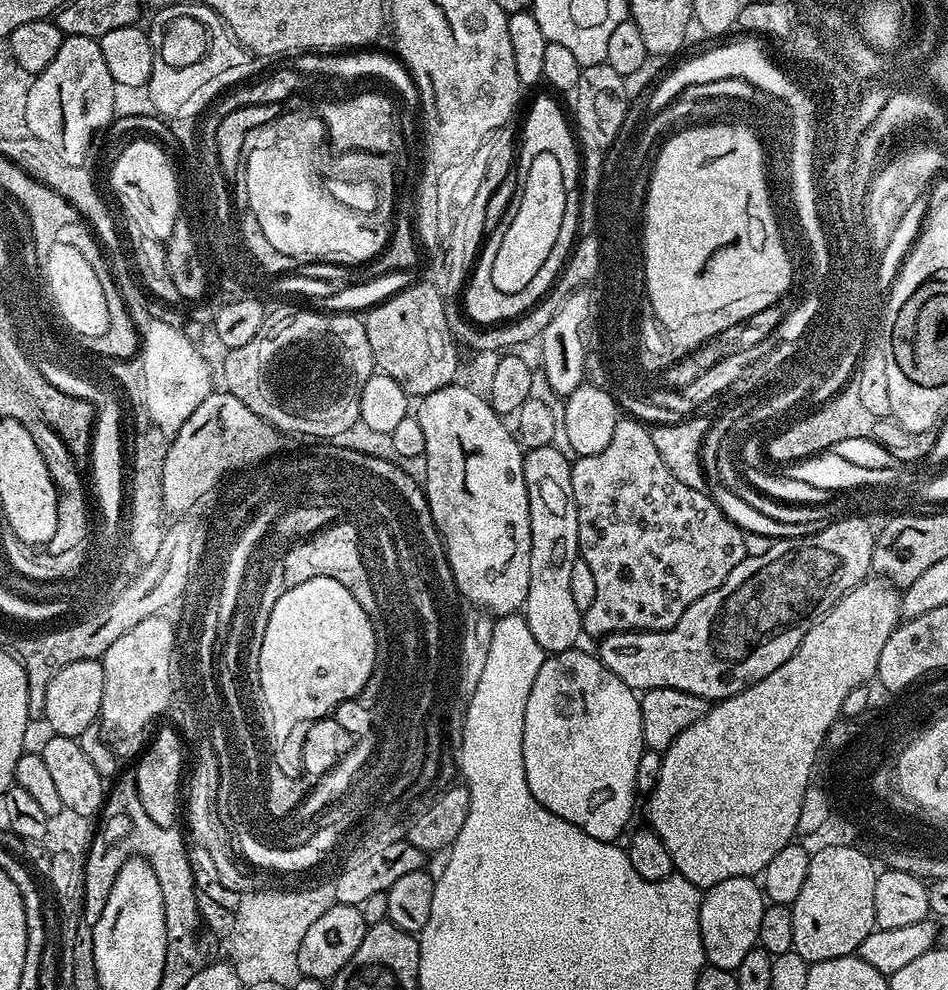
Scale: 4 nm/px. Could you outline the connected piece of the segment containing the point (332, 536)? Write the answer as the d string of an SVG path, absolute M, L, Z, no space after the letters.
M335 522L319 532L292 544L285 556L283 567L286 588L302 586L302 582L310 582L310 578L334 578L362 606L365 616L375 617L379 613L378 603L375 602L371 589L370 578L367 577L366 567L362 562L359 550L359 536L355 527L347 522Z

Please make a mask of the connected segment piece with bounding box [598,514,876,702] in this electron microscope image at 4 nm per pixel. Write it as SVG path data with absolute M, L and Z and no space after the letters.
M855 514L836 518L817 536L776 540L756 556L745 555L744 560L730 570L722 586L698 598L672 628L665 632L617 632L605 637L599 643L600 661L634 690L686 690L709 702L719 702L746 690L751 684L774 674L774 670L798 650L802 638L806 638L817 620L821 620L848 592L869 579L876 536L867 522Z

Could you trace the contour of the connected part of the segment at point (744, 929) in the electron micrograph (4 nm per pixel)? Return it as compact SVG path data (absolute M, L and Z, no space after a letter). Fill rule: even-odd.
M751 876L726 878L726 882L718 882L703 893L700 901L700 933L704 954L711 967L735 970L742 962L742 958L746 958L746 954L750 954L750 950L757 947L765 907L766 897L761 885Z

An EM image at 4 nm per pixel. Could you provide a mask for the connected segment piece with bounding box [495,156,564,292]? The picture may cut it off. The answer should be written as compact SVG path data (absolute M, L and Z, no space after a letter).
M540 156L540 160L532 164L527 177L527 183L515 193L516 204L508 204L513 210L514 221L496 258L495 282L506 292L513 292L528 284L532 272L540 268L544 256L548 256L548 248L554 247L560 229L560 212L564 212L564 188L560 188L560 169L552 156Z

